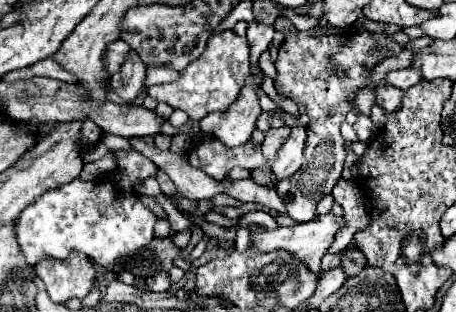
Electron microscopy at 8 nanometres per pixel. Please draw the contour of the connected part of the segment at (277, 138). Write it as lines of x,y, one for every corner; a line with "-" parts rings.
279,127
279,129
269,129
265,133
265,141
263,141
263,155
267,157
267,161
271,163
277,157
277,149
285,143
285,139
289,137
289,127

